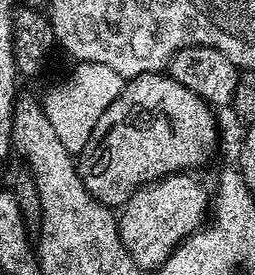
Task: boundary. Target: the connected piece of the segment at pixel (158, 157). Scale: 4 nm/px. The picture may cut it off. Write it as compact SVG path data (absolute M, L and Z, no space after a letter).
M169 73L141 74L129 79L123 85L120 96L108 104L104 116L96 120L96 128L92 128L88 144L84 144L81 154L77 155L78 176L84 188L97 202L121 208L146 183L157 182L167 174L193 171L193 166L204 161L206 153L218 142L218 126L214 123L213 113L215 111L204 99L184 88L184 84L171 78Z

